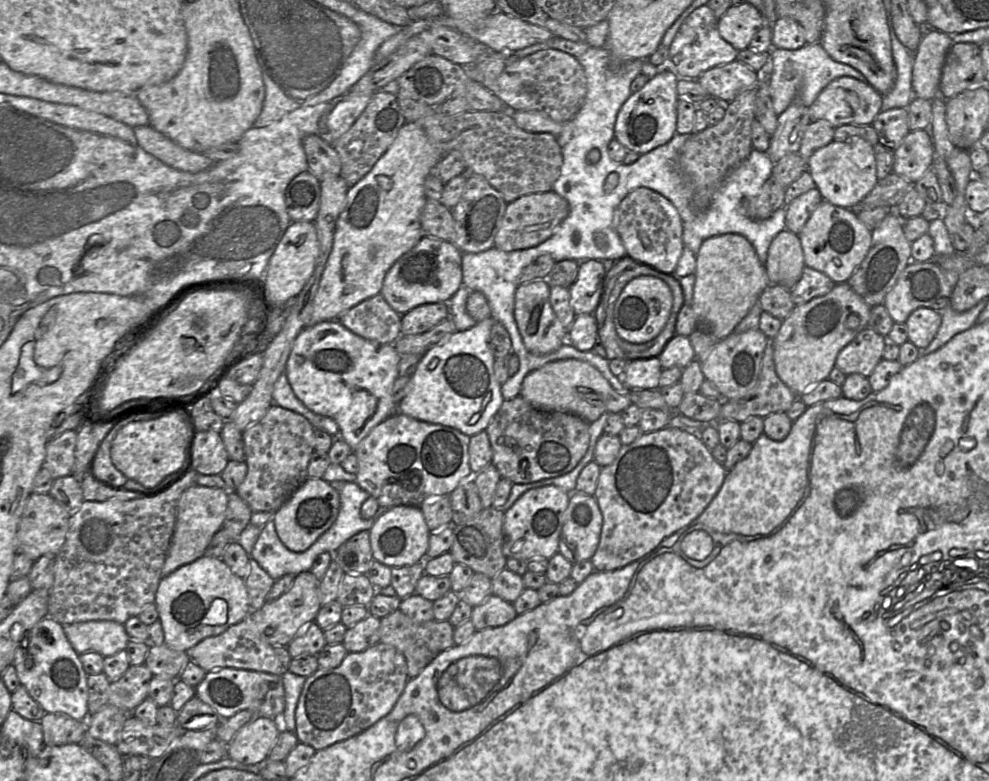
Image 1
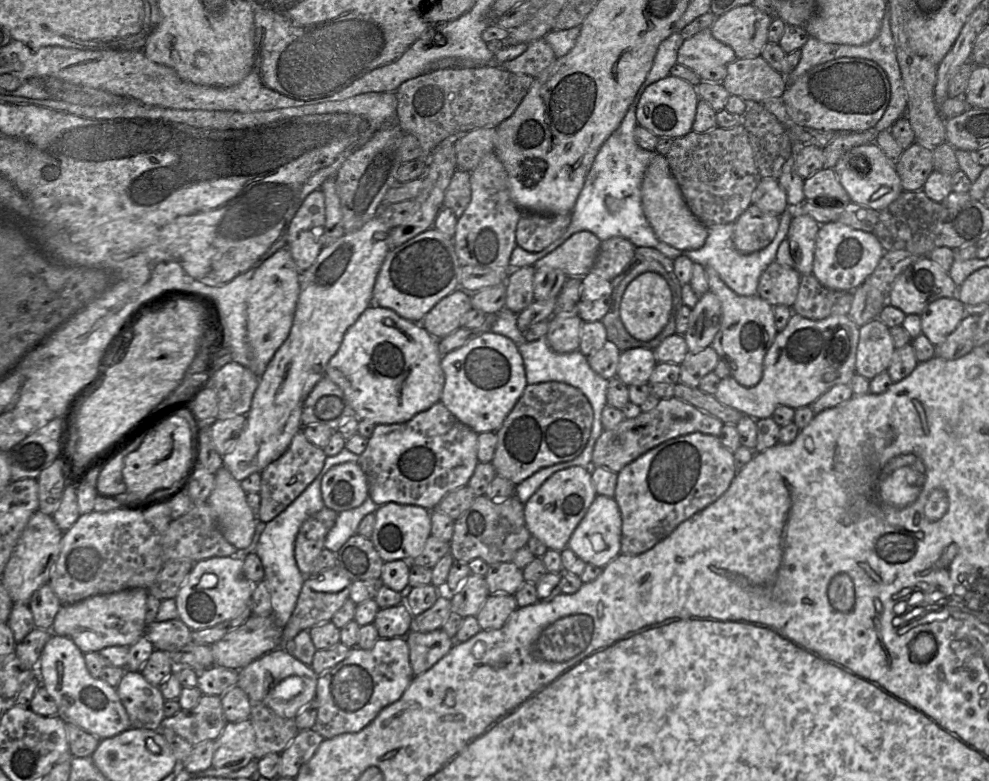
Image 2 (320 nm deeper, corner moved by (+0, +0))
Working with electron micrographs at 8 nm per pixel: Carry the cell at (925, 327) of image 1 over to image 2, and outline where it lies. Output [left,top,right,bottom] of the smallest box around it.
[920,297,965,346]

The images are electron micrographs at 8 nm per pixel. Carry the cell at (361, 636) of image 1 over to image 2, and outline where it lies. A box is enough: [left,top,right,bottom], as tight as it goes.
[373,603,413,638]

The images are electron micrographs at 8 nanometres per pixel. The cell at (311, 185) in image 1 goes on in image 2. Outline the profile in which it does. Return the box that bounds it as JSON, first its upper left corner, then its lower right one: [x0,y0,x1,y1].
[287,189,326,273]

